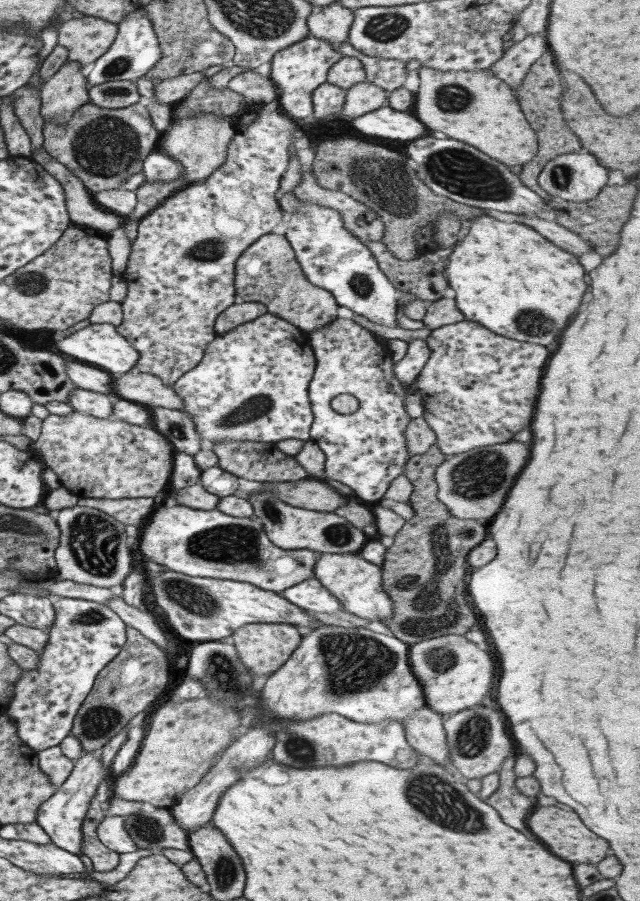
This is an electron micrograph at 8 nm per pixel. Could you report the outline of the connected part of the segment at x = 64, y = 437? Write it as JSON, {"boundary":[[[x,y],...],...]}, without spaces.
{"boundary":[[[73,411],[66,416],[48,415],[43,420],[40,436],[32,442],[36,452],[76,498],[154,498],[170,483],[174,448],[155,428],[136,426],[116,418],[96,418]]]}

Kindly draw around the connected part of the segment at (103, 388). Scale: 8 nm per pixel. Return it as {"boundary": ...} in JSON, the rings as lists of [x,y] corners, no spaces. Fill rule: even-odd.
{"boundary":[[[78,360],[67,364],[67,373],[77,388],[104,393],[112,397],[113,378],[111,373]]]}

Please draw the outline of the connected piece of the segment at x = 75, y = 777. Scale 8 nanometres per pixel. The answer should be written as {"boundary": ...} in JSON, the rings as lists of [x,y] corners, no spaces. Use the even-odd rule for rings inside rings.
{"boundary":[[[101,749],[83,753],[75,761],[70,776],[60,786],[56,787],[55,793],[48,800],[45,800],[38,807],[35,820],[58,848],[75,855],[83,854],[82,822],[85,820],[91,800],[93,800],[99,784],[105,778],[112,777],[109,769],[109,767],[103,765]]]}

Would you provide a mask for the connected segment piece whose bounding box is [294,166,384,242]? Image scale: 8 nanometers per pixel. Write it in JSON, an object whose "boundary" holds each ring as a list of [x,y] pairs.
{"boundary":[[[310,166],[302,171],[302,180],[294,193],[300,200],[309,200],[312,205],[334,209],[342,215],[343,227],[361,241],[380,241],[384,234],[382,219],[368,206],[341,190],[328,190],[317,183]]]}

